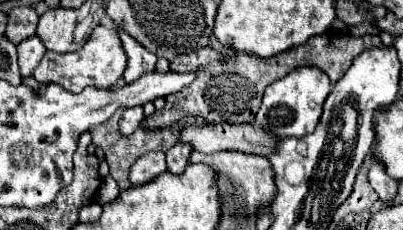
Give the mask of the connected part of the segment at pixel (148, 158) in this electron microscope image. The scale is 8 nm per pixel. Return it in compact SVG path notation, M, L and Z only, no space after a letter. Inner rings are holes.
M162 150L158 152L148 152L142 158L136 160L136 164L130 168L130 180L132 184L144 184L150 182L152 178L160 176L162 172L166 172L166 156Z

